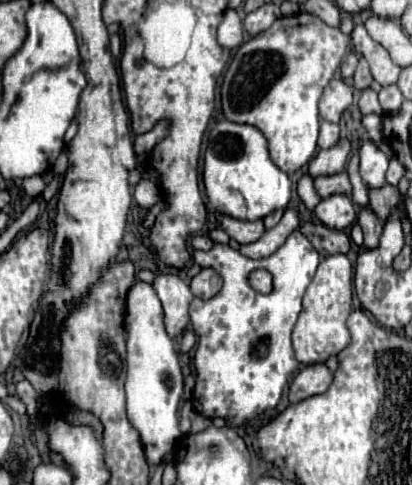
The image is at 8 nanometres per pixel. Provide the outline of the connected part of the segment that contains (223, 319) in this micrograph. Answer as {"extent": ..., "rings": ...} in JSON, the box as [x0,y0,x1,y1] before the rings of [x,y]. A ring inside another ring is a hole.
{"extent":[190,231,320,427],"rings":[[[294,231],[276,253],[264,259],[248,259],[242,253],[230,249],[228,245],[214,245],[210,251],[194,251],[192,259],[200,267],[216,269],[224,281],[222,291],[214,299],[208,301],[196,299],[190,303],[190,323],[198,335],[198,347],[194,355],[196,387],[192,405],[200,415],[208,419],[222,417],[230,425],[238,427],[248,419],[258,417],[262,411],[274,409],[282,397],[282,389],[288,383],[288,377],[298,371],[300,363],[296,361],[292,351],[290,333],[300,315],[302,295],[316,273],[320,255],[318,251],[314,251],[312,243],[300,231]],[[254,269],[266,269],[272,275],[272,293],[262,295],[248,285],[248,273]]]}

